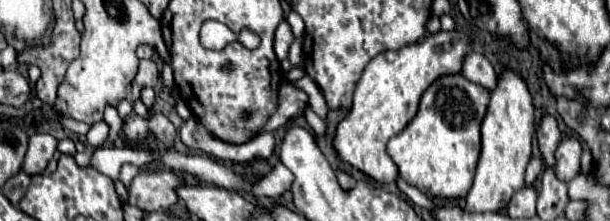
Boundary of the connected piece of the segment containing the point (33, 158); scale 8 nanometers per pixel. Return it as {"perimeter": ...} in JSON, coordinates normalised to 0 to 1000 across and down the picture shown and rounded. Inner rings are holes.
{"perimeter":[[[54,602],[48,620],[48,674],[41,692],[41,729],[38,729],[38,774],[44,774],[48,792],[61,792],[67,783],[80,719],[87,710],[93,674],[93,629],[80,602]]]}

